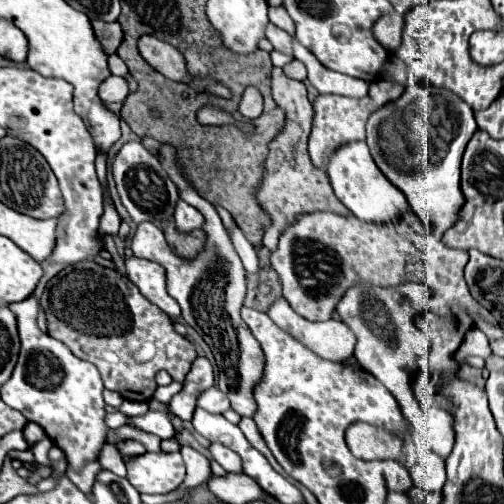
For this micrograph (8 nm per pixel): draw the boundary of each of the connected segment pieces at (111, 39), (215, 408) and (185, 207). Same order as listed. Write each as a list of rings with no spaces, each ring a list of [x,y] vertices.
[[[93,20],[91,24],[93,24],[93,30],[95,30],[97,38],[99,38],[99,40],[101,40],[101,44],[103,44],[103,50],[105,50],[107,54],[117,52],[119,44],[123,42],[121,26],[119,26],[117,22],[107,24],[107,22],[101,22],[101,20]]]
[[[215,386],[205,390],[199,398],[197,398],[197,406],[201,406],[203,410],[211,412],[211,414],[223,414],[225,410],[229,410],[229,400],[227,396],[223,396]]]
[[[179,200],[177,208],[175,208],[175,228],[179,232],[189,234],[197,228],[203,228],[203,222],[205,222],[205,218],[203,218],[203,214],[197,212],[197,208],[193,208],[187,202]]]

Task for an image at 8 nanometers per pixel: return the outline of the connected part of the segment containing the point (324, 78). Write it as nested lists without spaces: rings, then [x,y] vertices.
[[[293,40],[293,46],[295,46],[293,56],[307,66],[309,82],[321,94],[341,94],[341,96],[353,96],[353,98],[361,98],[367,94],[369,84],[365,80],[355,80],[353,76],[323,68],[323,64],[319,64],[319,60],[315,60],[315,56],[307,52],[307,48],[301,48],[297,40]]]

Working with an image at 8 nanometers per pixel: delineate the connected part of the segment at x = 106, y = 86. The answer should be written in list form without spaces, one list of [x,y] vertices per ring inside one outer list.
[[[109,76],[101,86],[99,86],[99,98],[109,104],[109,102],[123,102],[129,96],[129,84],[123,76]]]

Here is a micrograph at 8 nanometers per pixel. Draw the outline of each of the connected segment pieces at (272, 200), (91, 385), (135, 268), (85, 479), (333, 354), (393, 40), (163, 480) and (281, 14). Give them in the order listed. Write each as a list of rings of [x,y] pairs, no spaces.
[[[273,67],[271,88],[273,99],[279,107],[285,110],[285,130],[269,144],[269,158],[265,162],[263,186],[257,192],[257,198],[261,206],[273,218],[271,226],[263,234],[263,246],[267,246],[269,250],[275,250],[279,244],[279,236],[283,234],[287,226],[291,226],[297,220],[297,216],[307,214],[307,212],[335,212],[341,216],[349,216],[351,212],[347,212],[347,208],[343,208],[343,204],[335,200],[327,174],[321,170],[315,170],[315,166],[309,160],[307,138],[311,132],[313,106],[307,100],[305,84],[289,78],[282,68]]]
[[[31,294],[27,300],[13,302],[7,306],[11,308],[11,312],[17,318],[21,352],[19,352],[19,362],[13,370],[13,376],[1,388],[3,402],[7,402],[11,408],[19,410],[29,422],[39,424],[45,430],[45,434],[53,440],[53,444],[65,452],[67,464],[73,470],[81,470],[87,462],[97,462],[103,446],[107,444],[107,432],[109,432],[109,426],[105,424],[107,412],[105,412],[105,402],[103,402],[103,380],[99,376],[99,370],[95,368],[95,364],[73,356],[63,342],[53,340],[47,332],[39,330],[39,326],[37,326],[39,302],[37,302],[35,294]]]
[[[131,256],[131,258],[125,258],[125,270],[127,270],[127,278],[139,288],[139,292],[149,302],[157,304],[171,318],[181,316],[179,304],[175,302],[175,298],[167,294],[167,276],[161,264]]]
[[[87,464],[87,468],[83,468],[83,472],[71,472],[71,468],[67,468],[67,476],[71,478],[71,482],[85,494],[91,492],[91,484],[95,480],[95,472],[97,472],[99,464]]]
[[[285,298],[277,300],[267,312],[269,318],[289,336],[305,344],[309,350],[326,360],[343,360],[353,354],[355,334],[339,320],[311,322],[295,314]]]
[[[395,10],[381,16],[373,28],[371,28],[375,40],[379,44],[383,44],[383,48],[387,52],[395,52],[401,46],[401,14],[397,14]]]
[[[147,452],[127,462],[127,480],[139,492],[167,494],[185,480],[185,462],[179,452]]]
[[[279,6],[279,8],[269,8],[269,20],[271,20],[275,26],[279,26],[281,30],[285,30],[289,36],[295,36],[295,24],[293,24],[293,20],[287,16],[287,12],[285,12],[283,6]]]

